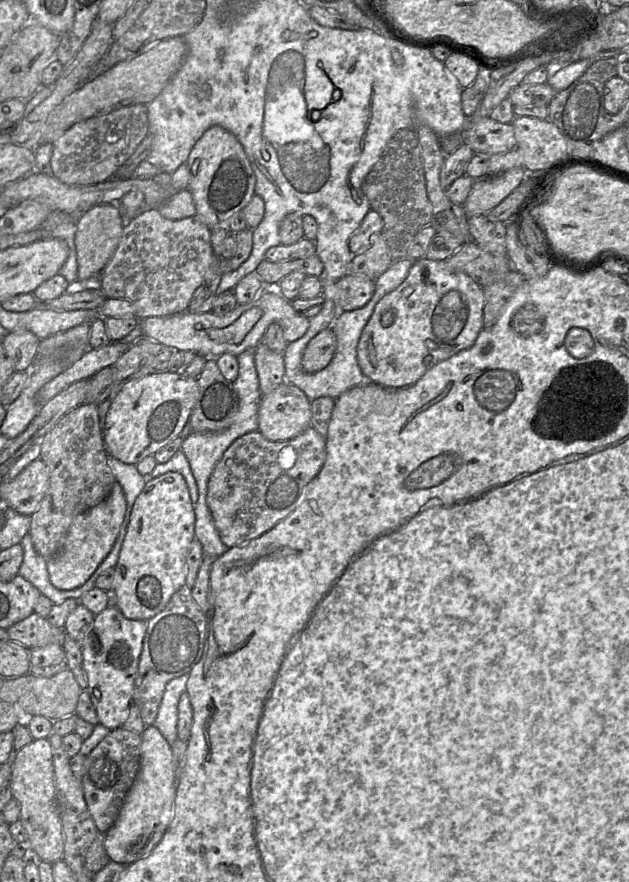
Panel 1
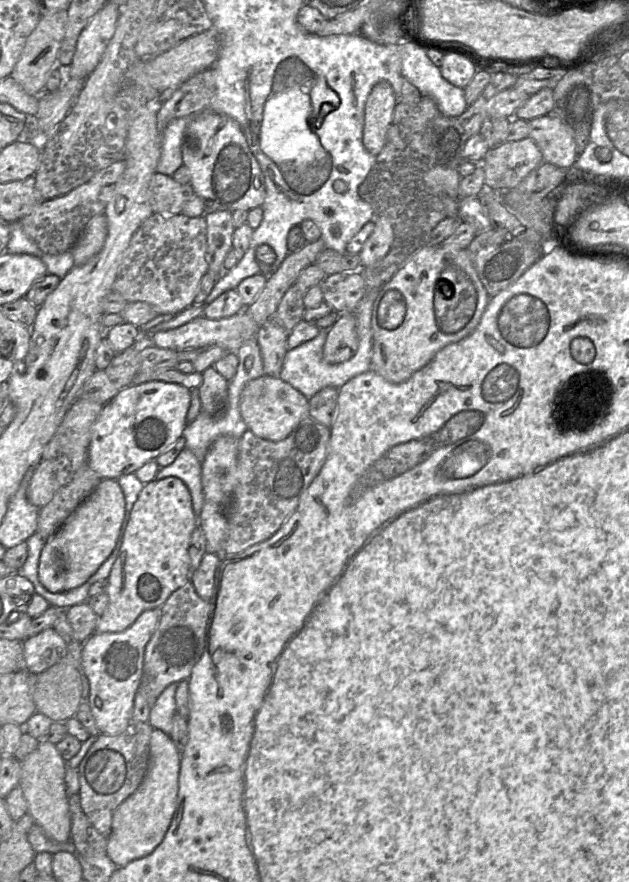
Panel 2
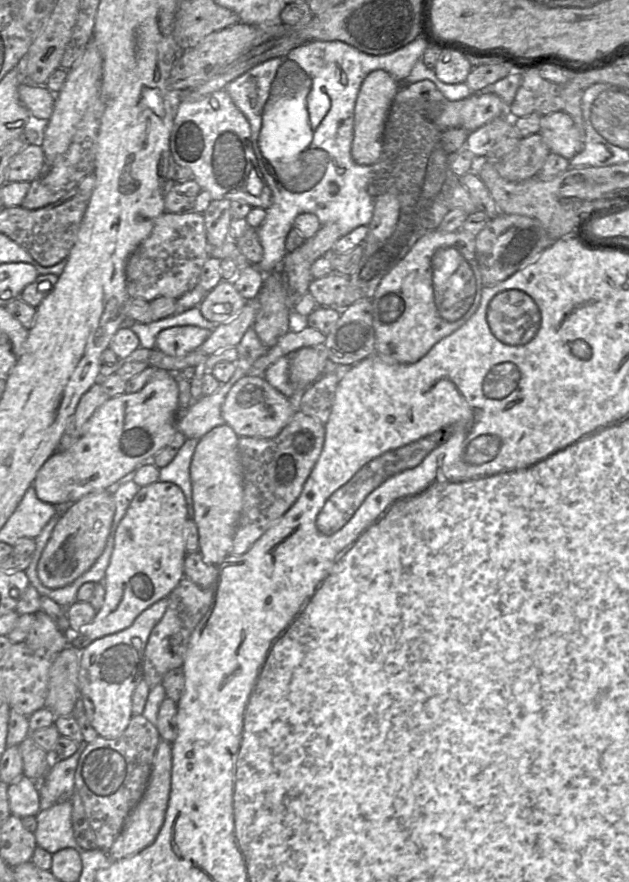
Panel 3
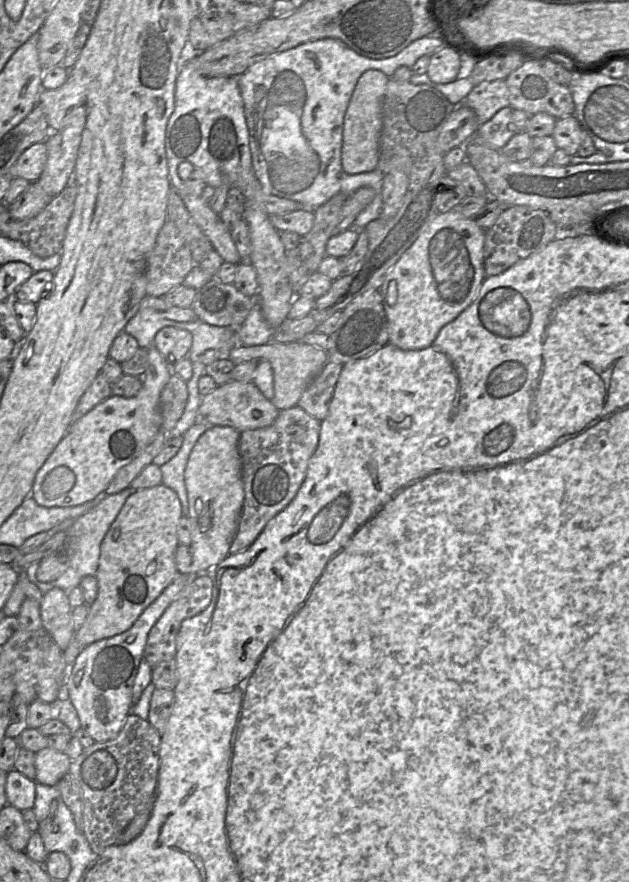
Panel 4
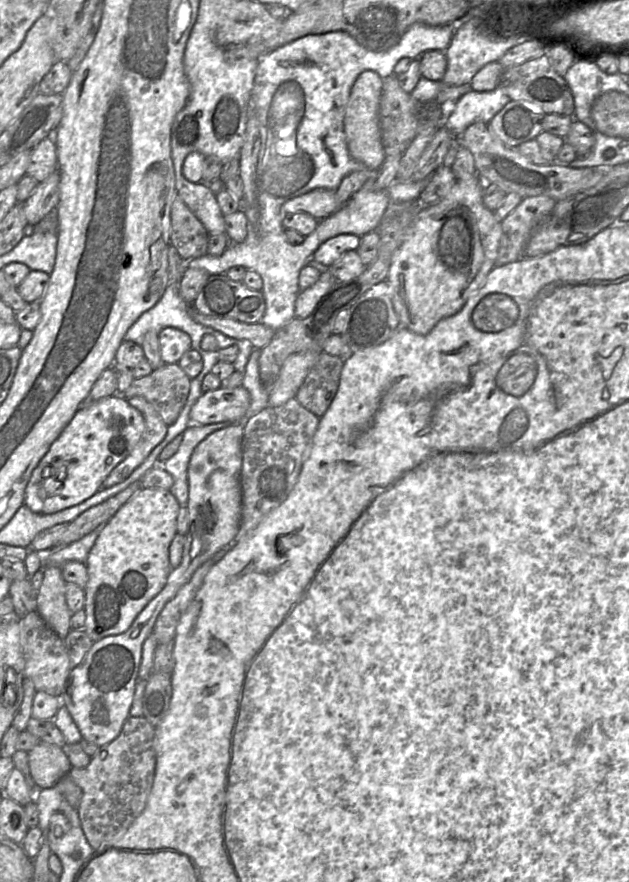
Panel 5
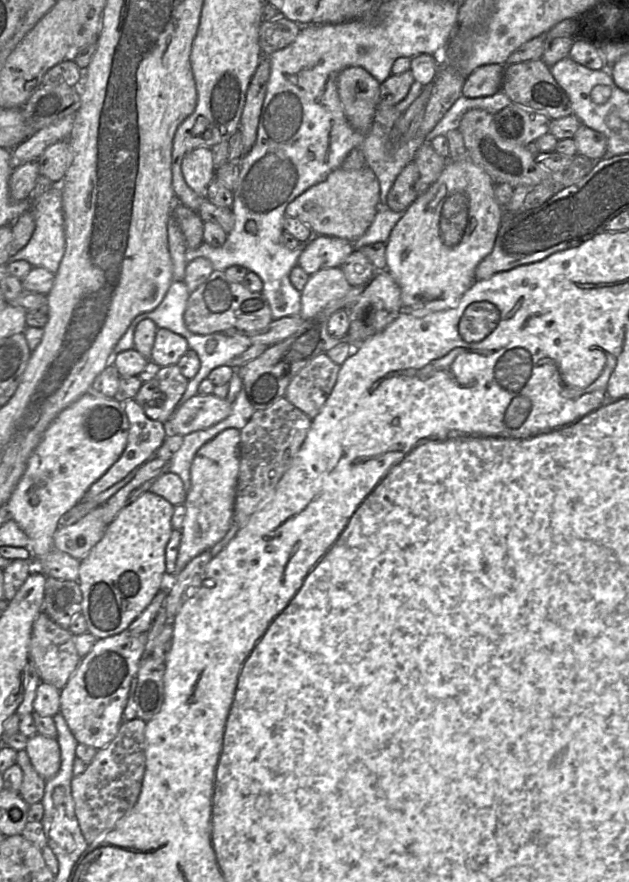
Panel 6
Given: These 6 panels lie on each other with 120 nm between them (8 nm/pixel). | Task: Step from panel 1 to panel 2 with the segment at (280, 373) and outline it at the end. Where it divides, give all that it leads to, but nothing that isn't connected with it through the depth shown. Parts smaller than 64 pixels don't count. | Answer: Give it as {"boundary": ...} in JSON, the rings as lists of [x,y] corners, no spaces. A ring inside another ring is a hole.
{"boundary":[[[274,318],[259,327],[255,338],[261,351],[266,375],[279,377],[287,353],[288,335],[289,333]]]}

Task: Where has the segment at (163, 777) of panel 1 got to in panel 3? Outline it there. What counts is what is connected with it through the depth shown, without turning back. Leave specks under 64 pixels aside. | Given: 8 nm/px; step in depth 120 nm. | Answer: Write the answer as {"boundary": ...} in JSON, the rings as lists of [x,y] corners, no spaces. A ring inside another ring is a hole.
{"boundary":[[[161,739],[156,749],[152,772],[140,802],[128,815],[122,831],[108,851],[112,861],[128,858],[150,846],[157,838],[165,820],[171,792],[172,744]]]}

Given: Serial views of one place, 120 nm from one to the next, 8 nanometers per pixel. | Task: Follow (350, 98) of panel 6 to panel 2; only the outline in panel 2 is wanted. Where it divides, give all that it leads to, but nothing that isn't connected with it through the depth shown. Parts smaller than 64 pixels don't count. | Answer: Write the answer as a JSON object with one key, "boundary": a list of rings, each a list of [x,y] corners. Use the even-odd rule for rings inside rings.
{"boundary":[[[389,82],[374,85],[365,104],[363,128],[363,145],[372,155],[377,156],[383,149],[396,104],[397,97]]]}

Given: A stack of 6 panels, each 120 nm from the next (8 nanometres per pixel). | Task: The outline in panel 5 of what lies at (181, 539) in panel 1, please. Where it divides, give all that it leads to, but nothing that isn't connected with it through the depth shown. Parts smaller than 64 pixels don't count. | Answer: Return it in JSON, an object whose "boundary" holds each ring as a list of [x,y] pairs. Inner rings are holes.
{"boundary":[[[140,488],[103,525],[95,544],[88,554],[86,567],[88,582],[84,587],[86,614],[84,631],[93,641],[125,632],[140,611],[165,586],[172,570],[169,562],[169,547],[177,534],[177,516],[180,505],[170,490],[162,488]]]}

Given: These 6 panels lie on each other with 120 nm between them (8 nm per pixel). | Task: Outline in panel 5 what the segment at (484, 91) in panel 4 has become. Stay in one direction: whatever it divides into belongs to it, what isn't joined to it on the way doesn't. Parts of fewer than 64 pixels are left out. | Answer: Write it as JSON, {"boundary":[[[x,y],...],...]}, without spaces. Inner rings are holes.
{"boundary":[[[500,86],[487,92],[470,90],[448,107],[443,125],[460,138],[472,123],[489,123],[509,101],[511,99]]]}

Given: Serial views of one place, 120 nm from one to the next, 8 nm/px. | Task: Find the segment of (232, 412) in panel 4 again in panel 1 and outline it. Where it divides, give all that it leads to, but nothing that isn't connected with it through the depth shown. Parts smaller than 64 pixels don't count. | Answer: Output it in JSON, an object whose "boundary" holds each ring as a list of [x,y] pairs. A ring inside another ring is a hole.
{"boundary":[[[284,382],[263,395],[258,431],[270,441],[293,439],[311,426],[311,401],[295,385]]]}

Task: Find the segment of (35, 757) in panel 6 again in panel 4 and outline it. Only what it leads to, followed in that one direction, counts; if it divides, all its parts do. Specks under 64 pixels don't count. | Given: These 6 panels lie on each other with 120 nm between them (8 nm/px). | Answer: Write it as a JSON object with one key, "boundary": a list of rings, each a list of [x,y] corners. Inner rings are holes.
{"boundary":[[[46,747],[36,753],[35,781],[48,786],[56,785],[69,773],[71,758],[65,753]]]}

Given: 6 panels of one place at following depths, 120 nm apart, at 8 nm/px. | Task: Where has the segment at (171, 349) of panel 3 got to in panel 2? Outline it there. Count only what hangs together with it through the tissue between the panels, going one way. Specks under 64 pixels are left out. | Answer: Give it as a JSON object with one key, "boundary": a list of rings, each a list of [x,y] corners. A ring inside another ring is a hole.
{"boundary":[[[243,307],[239,312],[229,317],[209,319],[205,316],[199,316],[177,328],[157,331],[152,334],[152,340],[154,345],[159,348],[168,348],[175,351],[204,346],[218,346],[227,352],[236,352],[245,341],[256,336],[260,326],[245,312],[245,307]]]}

